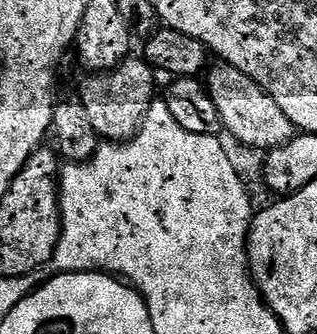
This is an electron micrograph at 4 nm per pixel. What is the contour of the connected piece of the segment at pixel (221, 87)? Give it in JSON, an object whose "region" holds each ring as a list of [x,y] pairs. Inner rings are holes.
{"region":[[[216,64],[207,71],[206,85],[208,95],[214,100],[214,108],[218,108],[221,127],[227,134],[234,136],[236,141],[249,145],[250,148],[258,148],[267,152],[286,144],[294,136],[294,127],[290,120],[286,120],[286,112],[282,112],[282,108],[274,104],[272,97],[257,82],[250,80],[250,76],[246,76],[246,72],[238,72],[238,68],[227,64]]]}

